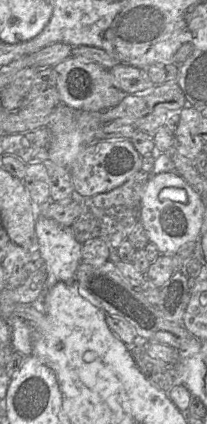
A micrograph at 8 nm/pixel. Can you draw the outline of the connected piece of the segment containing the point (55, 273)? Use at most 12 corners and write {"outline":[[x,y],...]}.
{"outline":[[38,213],[35,234],[46,290],[73,283],[82,244],[71,227]]}

